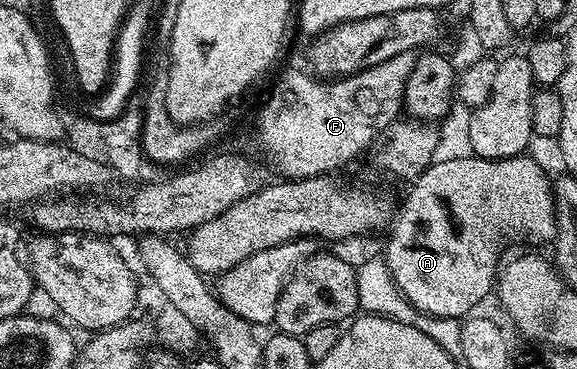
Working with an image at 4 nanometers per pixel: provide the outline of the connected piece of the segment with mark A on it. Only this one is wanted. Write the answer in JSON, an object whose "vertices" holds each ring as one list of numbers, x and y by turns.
{"vertices":[[465,154,457,160,440,160,429,164,428,168,411,181,408,197,400,204,400,209,396,212,396,221,392,224,392,229,388,232,388,249,382,252,382,259,388,263,388,269,394,282,396,289,409,300,412,305,419,310,425,312,427,316,441,316,442,318,464,318,473,311,475,304,480,304,487,298,488,292,493,291,494,285,498,279,498,269,502,264,502,255,500,251,504,248,507,240,525,240,528,246,536,246,532,244,544,244,553,239,556,234,556,198,554,195,554,184,544,173,544,168,536,160,531,160,531,155,521,154,519,156,511,156,510,158,502,158,501,160,483,160,481,156]]}

